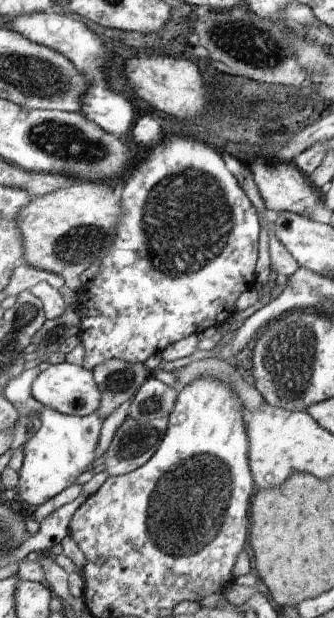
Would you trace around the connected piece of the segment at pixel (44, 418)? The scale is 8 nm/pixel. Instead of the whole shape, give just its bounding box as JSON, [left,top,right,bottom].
[18,406,101,506]

